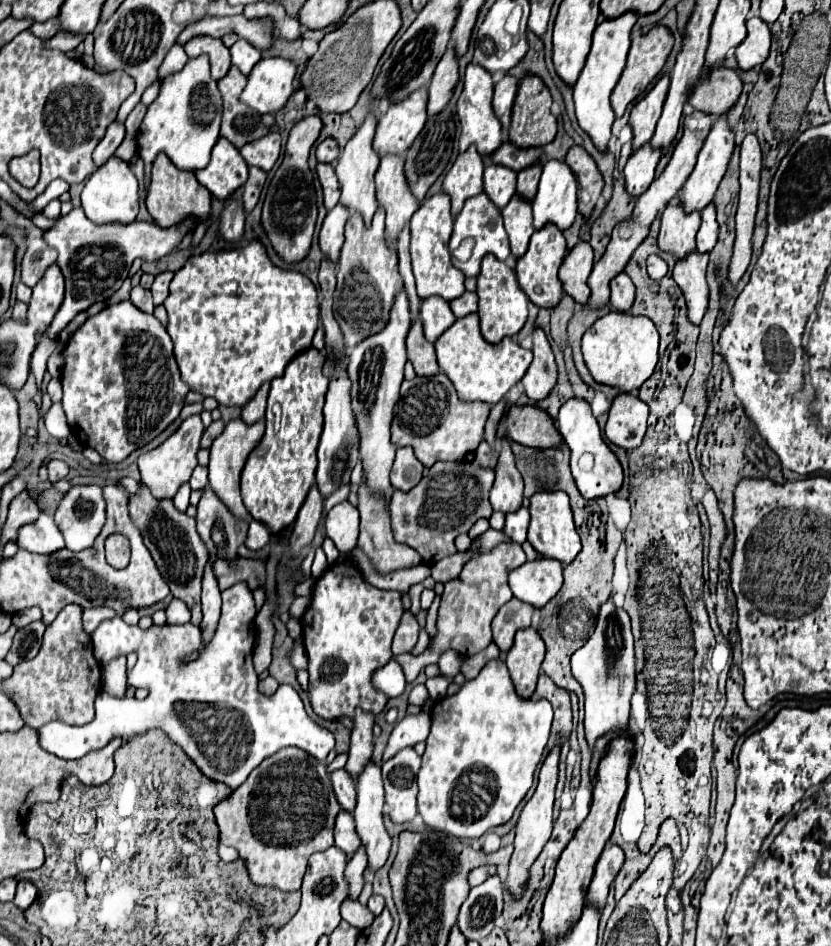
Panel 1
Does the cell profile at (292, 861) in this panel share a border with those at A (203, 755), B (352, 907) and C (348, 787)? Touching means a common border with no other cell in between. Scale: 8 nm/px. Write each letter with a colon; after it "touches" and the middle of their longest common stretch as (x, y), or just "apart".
A: touches (275, 753)
B: apart
C: touches (333, 791)

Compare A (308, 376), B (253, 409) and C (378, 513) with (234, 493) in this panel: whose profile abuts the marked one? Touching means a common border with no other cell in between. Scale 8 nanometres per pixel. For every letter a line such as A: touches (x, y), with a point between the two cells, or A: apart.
A: touches (242, 470)
B: touches (252, 424)
C: apart

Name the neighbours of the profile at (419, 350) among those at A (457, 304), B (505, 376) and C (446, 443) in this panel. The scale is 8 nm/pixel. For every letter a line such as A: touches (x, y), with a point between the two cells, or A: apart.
A: apart
B: touches (435, 357)
C: touches (429, 375)

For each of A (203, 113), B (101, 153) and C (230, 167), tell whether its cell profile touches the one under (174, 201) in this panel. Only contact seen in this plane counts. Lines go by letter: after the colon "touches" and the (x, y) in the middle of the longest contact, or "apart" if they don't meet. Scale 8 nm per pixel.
A: touches (170, 161)
B: apart
C: touches (201, 183)

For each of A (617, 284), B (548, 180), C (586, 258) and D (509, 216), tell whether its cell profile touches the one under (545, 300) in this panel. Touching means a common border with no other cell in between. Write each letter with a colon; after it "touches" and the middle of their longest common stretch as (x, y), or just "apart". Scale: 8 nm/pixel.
A: apart
B: touches (551, 222)
C: touches (558, 274)
D: touches (527, 244)

